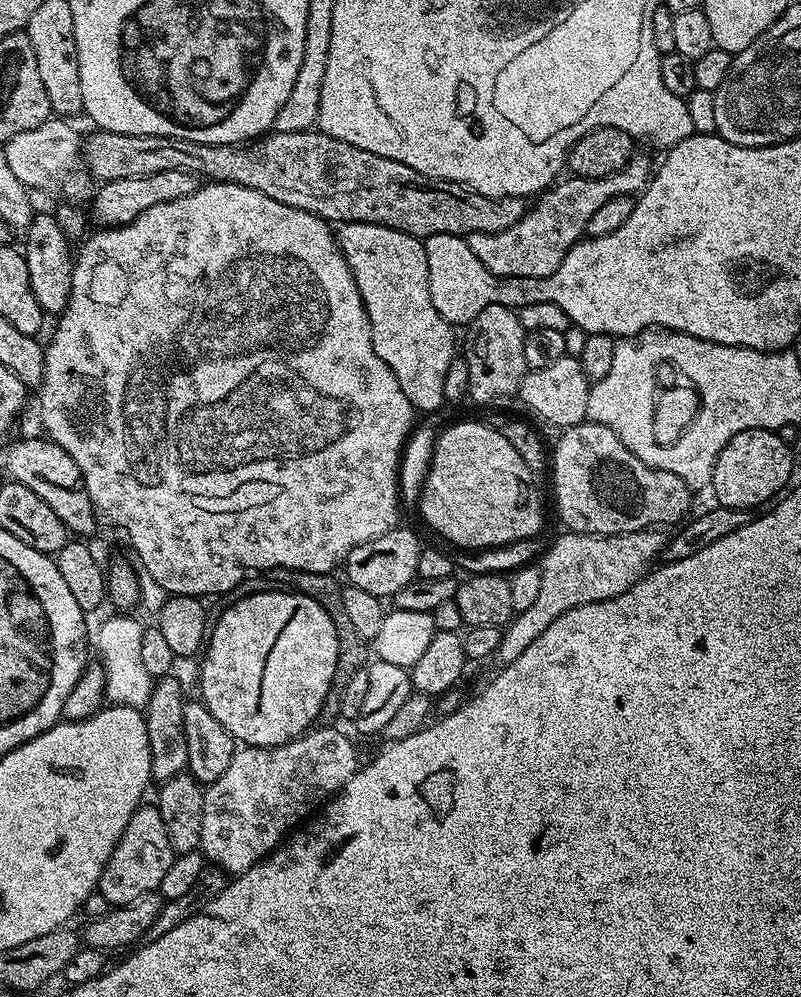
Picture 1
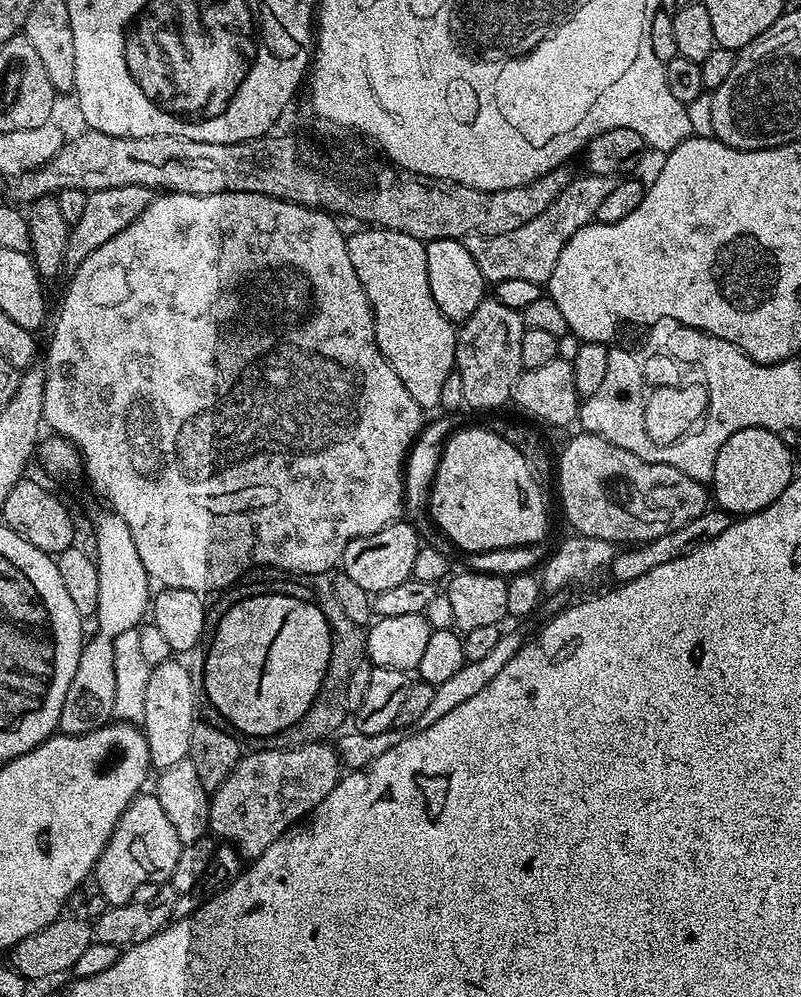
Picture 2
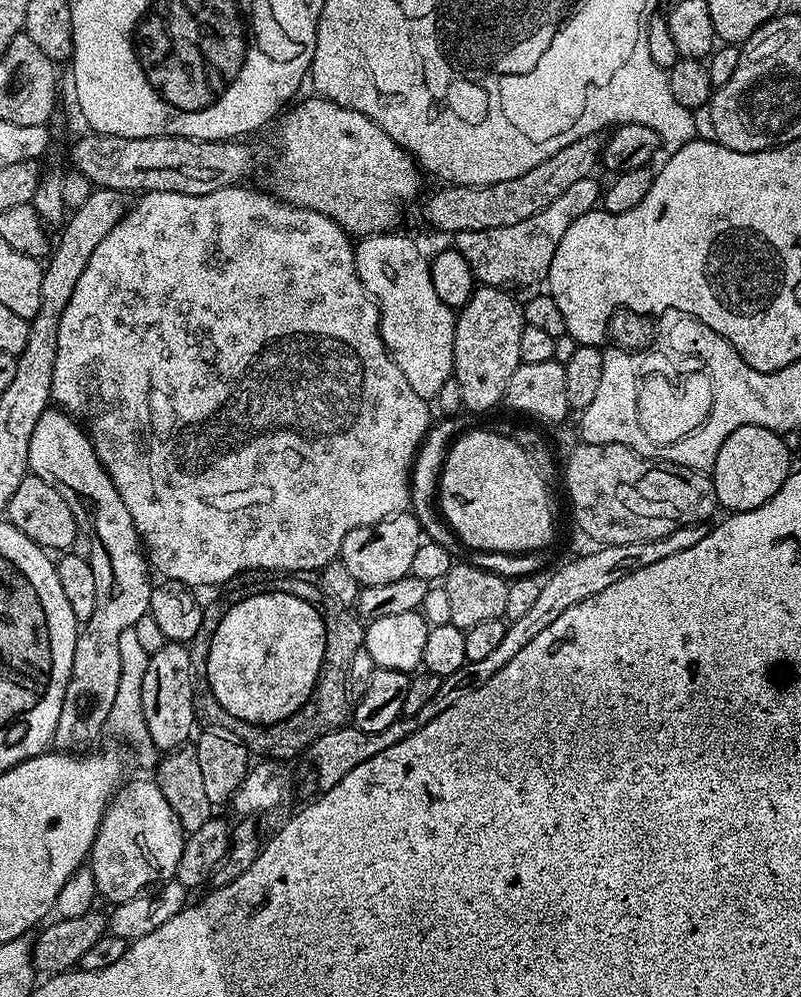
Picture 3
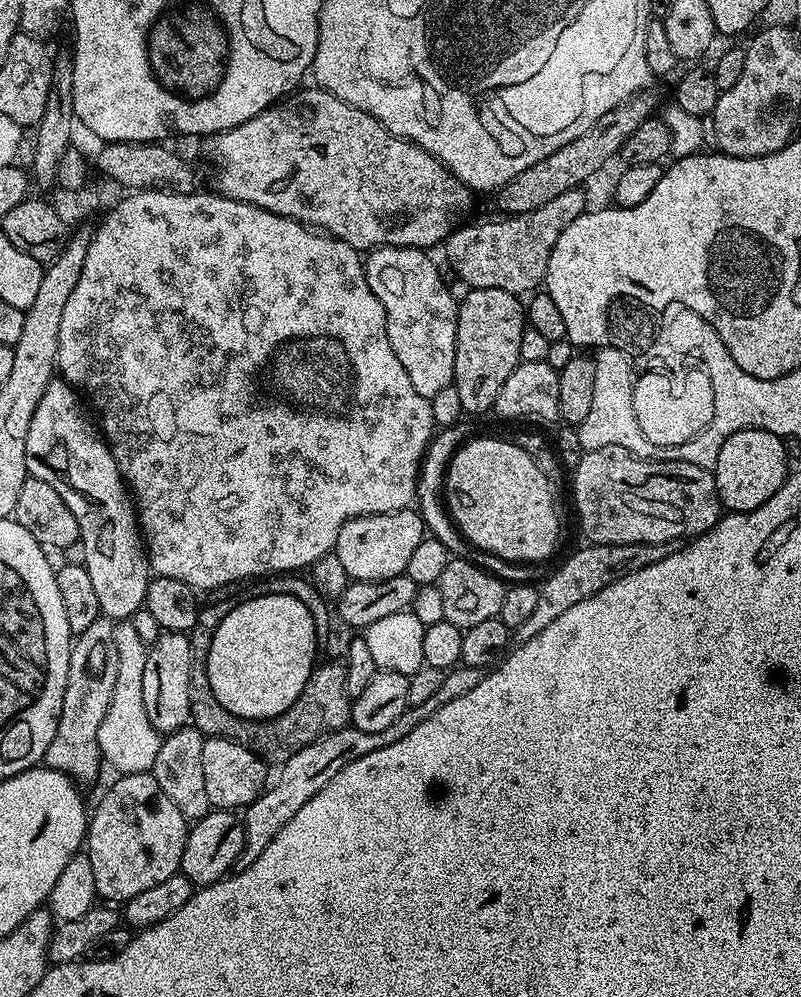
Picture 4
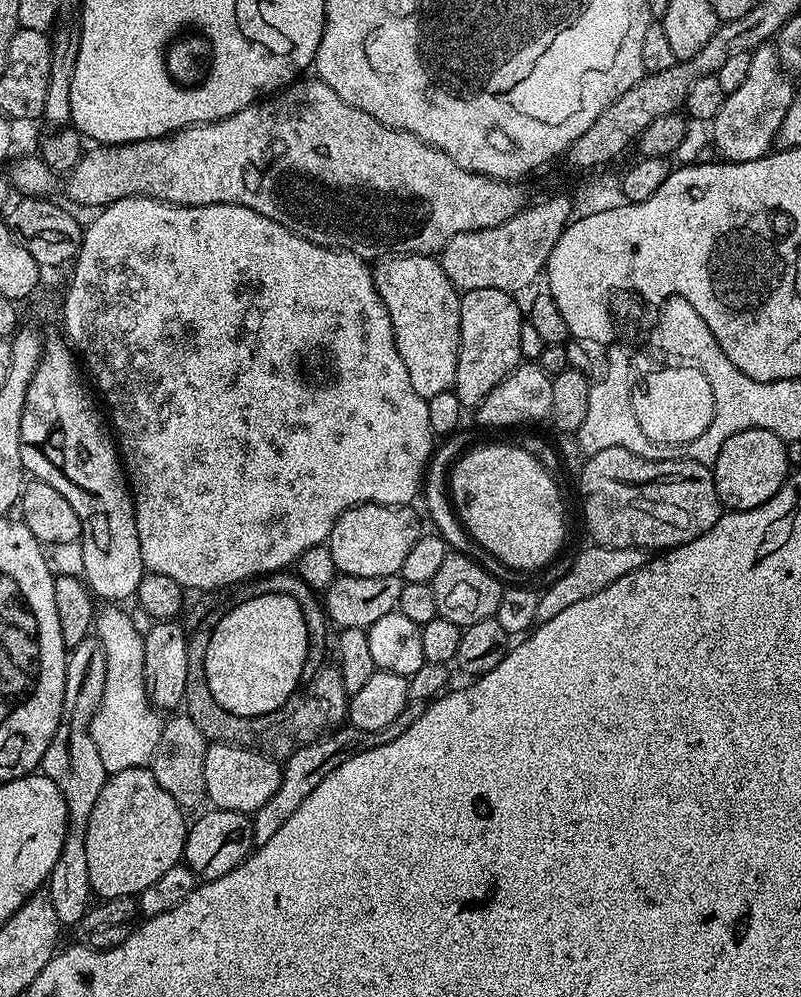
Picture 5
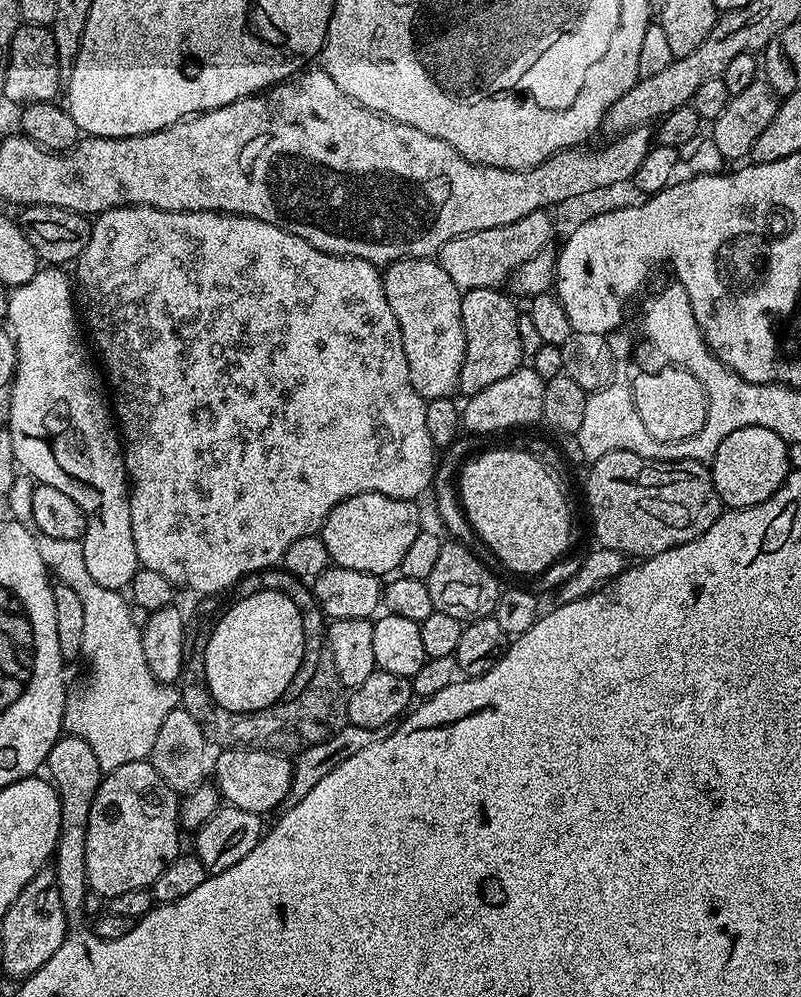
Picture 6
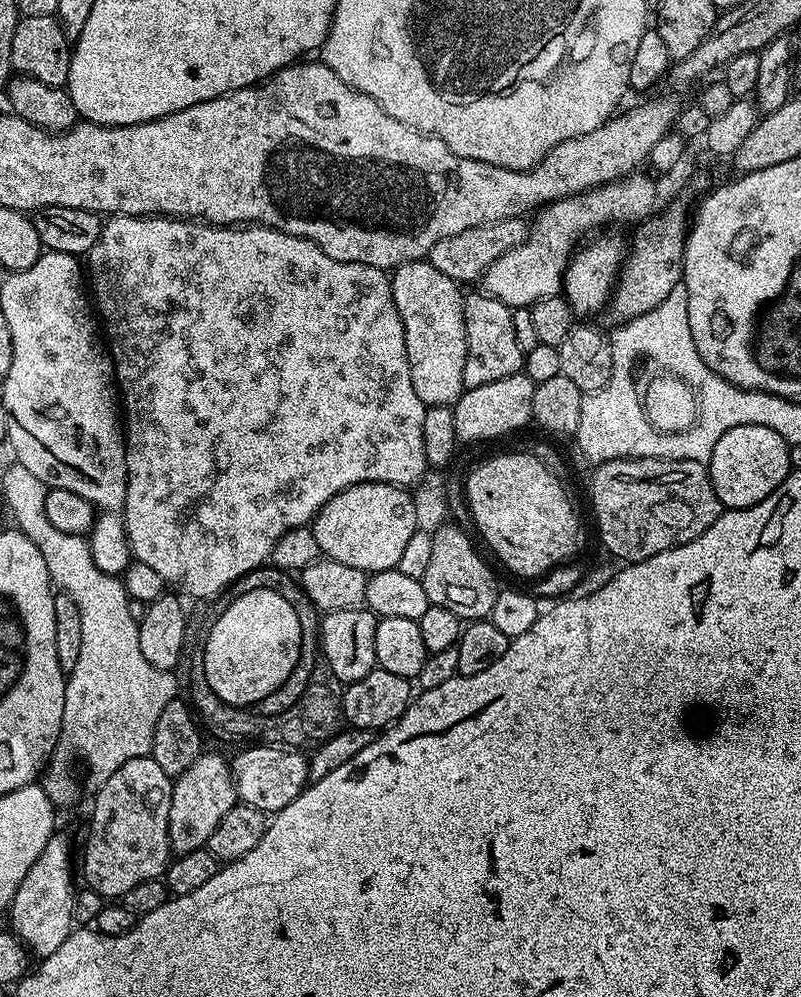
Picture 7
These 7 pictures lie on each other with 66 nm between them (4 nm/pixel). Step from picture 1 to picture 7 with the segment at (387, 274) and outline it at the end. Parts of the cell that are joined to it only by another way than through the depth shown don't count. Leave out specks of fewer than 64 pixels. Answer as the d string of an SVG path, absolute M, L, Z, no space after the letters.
M427 259L406 262L395 269L390 276L394 306L402 318L404 337L406 338L406 354L410 362L410 378L414 382L414 394L422 398L425 406L449 406L463 394L464 371L466 370L466 322L464 321L464 297L460 292L461 285L455 280L446 278L442 270L434 270Z

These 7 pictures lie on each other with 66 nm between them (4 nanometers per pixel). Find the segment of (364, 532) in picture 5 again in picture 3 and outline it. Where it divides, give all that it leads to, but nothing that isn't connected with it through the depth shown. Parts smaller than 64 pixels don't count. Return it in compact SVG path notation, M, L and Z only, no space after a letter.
M405 510L377 524L350 530L350 534L342 538L338 559L363 587L382 586L382 582L395 582L397 578L409 575L414 554L421 543L422 531L418 518L411 511Z

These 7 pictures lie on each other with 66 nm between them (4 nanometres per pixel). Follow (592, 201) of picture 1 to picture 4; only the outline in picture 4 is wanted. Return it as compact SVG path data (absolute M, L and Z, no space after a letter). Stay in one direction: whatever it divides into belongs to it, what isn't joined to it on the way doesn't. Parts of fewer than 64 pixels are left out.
M583 187L566 190L566 194L558 194L551 202L546 202L538 210L530 210L526 214L500 218L504 220L492 220L489 224L468 224L465 228L457 227L448 233L448 239L443 245L442 251L448 255L448 264L456 271L456 276L462 283L468 284L469 289L493 288L494 290L506 290L517 294L531 294L544 283L544 276L548 273L550 254L554 250L554 242L574 218L581 216L586 211Z

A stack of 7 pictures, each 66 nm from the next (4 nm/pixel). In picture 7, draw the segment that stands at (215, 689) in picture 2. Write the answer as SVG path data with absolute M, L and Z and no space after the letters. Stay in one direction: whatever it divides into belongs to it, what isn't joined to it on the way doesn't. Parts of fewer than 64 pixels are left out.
M252 588L249 592L244 592L241 596L236 596L224 609L220 612L220 617L212 624L212 629L207 629L206 639L204 641L204 669L206 670L206 682L210 686L210 690L214 690L214 694L218 694L218 698L224 704L233 704L235 708L247 709L247 704L252 706L259 705L262 698L266 698L274 690L278 690L282 686L282 682L286 682L286 678L290 678L290 674L294 670L294 666L300 657L300 644L304 640L304 626L302 623L301 613L283 596L280 592L275 592L272 588Z

